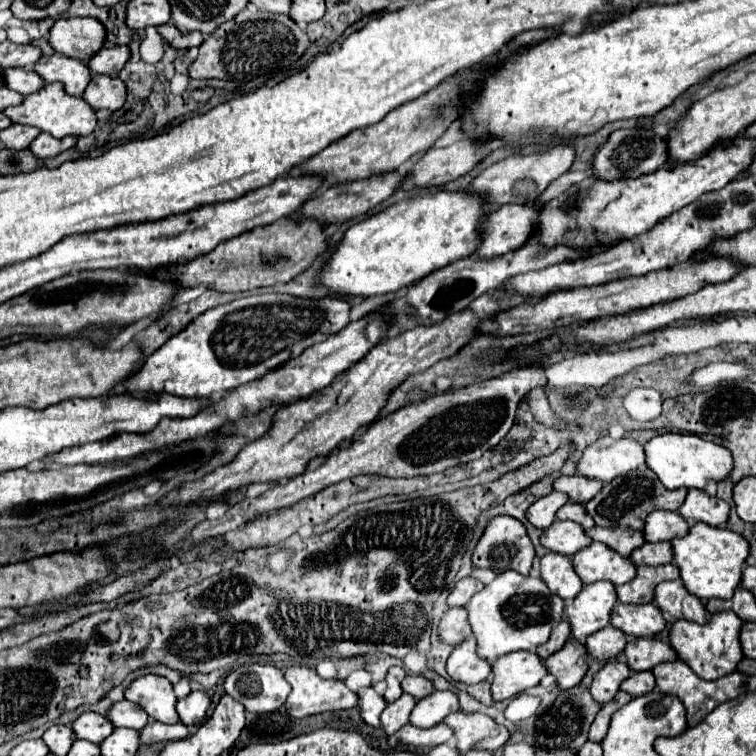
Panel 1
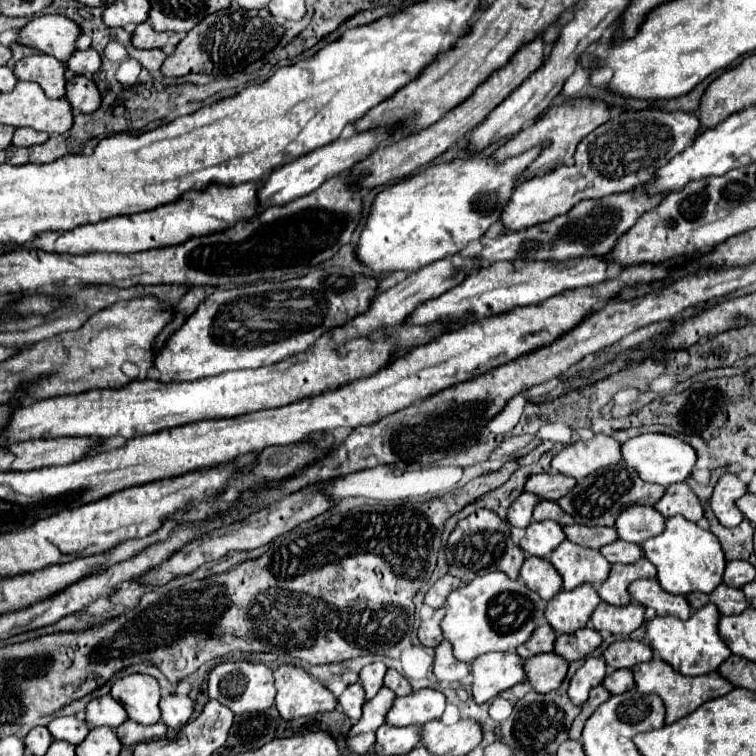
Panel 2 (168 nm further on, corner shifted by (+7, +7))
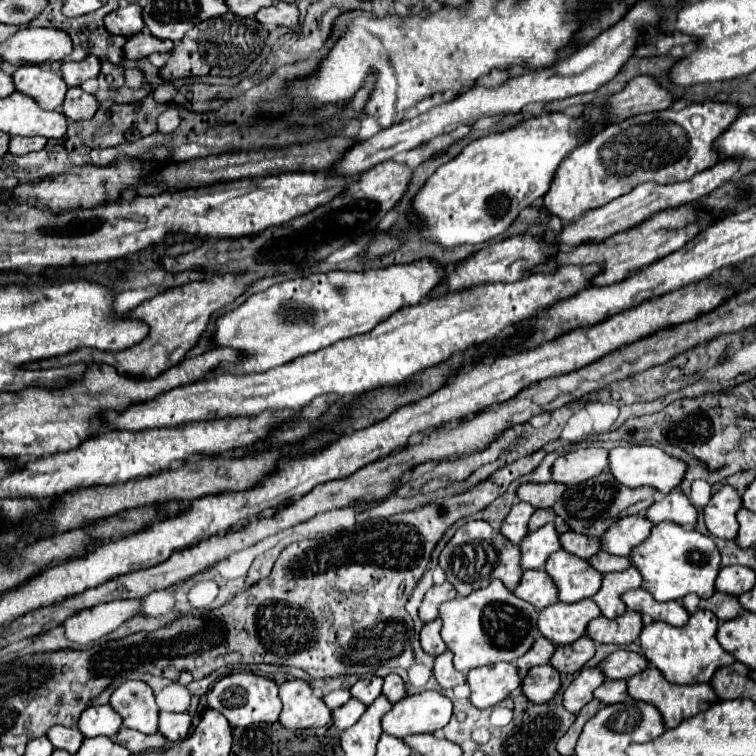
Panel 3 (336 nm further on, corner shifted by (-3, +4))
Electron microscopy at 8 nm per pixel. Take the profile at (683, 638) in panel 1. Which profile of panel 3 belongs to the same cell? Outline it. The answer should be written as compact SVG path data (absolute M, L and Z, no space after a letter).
M702 610L698 614L692 614L688 624L682 628L670 626L666 622L652 622L642 628L640 634L640 646L646 650L644 656L652 666L656 666L666 680L674 684L700 684L700 682L710 682L714 672L722 666L734 664L734 656L726 652L718 638L718 618L710 610Z

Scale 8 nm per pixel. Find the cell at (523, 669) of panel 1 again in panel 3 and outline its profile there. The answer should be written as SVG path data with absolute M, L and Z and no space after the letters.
M500 662L492 666L474 668L468 672L470 702L476 708L490 708L508 698L508 694L522 686L522 676L518 668L510 662Z

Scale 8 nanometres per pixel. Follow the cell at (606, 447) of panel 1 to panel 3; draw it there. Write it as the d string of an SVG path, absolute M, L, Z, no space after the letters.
M584 448L560 456L554 466L554 482L562 482L567 487L578 482L586 482L600 472L608 470L608 450L606 448Z

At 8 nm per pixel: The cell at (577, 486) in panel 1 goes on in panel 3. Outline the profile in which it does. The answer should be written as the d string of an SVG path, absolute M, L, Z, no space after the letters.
M546 482L546 484L522 484L518 488L518 498L530 502L534 508L552 508L554 502L566 492L564 484Z

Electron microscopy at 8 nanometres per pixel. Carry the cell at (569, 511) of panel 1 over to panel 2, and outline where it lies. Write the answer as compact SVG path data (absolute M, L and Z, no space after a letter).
M540 501L534 507L534 521L556 521L560 525L570 525L572 517L568 517L568 513L564 513L554 501Z

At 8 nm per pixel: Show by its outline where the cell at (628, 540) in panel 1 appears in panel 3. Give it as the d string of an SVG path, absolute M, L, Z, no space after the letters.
M572 530L560 534L560 542L562 542L564 550L568 550L570 554L576 554L580 558L592 558L594 554L600 552L600 546L602 546L600 538L586 536L586 534L576 534Z

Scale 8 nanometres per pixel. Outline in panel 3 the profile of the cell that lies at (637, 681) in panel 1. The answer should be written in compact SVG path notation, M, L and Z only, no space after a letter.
M606 680L600 688L596 688L594 698L598 698L604 704L616 704L628 700L626 680Z

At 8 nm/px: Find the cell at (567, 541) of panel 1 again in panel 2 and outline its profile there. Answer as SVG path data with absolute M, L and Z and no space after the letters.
M532 521L526 527L526 535L520 539L520 547L534 557L548 557L566 539L562 527L556 521Z

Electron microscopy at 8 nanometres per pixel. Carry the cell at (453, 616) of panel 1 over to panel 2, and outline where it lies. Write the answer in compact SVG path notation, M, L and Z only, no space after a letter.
M440 607L440 609L434 611L434 615L430 619L426 619L426 621L420 623L420 627L418 627L418 639L420 639L420 643L424 647L432 647L434 649L444 639L442 631L440 631L440 621L442 621L444 613L446 613L446 609Z

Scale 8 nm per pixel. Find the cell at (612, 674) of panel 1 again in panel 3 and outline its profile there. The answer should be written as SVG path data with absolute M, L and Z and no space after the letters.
M582 668L580 674L576 676L576 680L564 692L566 710L578 714L594 698L594 690L604 680L606 678L602 676L602 670L598 670L598 668Z

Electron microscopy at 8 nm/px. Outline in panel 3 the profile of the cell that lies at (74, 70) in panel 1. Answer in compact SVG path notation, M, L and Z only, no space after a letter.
M24 64L14 72L14 86L18 92L36 98L42 108L56 110L66 96L66 82L60 72L50 70L46 64Z

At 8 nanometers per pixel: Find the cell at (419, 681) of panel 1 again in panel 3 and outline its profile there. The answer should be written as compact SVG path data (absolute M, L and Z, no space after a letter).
M388 674L384 678L384 686L382 686L382 694L394 704L398 700L402 700L406 696L406 684L398 674Z

